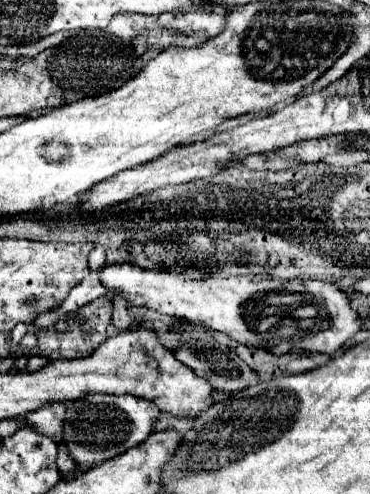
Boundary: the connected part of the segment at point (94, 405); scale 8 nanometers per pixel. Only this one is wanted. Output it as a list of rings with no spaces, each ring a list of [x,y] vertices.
[[[88,395],[80,401],[68,403],[64,439],[70,457],[76,465],[88,469],[90,465],[100,465],[106,459],[122,455],[124,451],[140,445],[152,433],[156,417],[160,417],[160,411],[152,401],[132,395]]]

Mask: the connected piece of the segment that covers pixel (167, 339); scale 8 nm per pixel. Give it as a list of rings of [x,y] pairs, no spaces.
[[[166,331],[164,335],[158,335],[160,337],[160,343],[168,349],[168,351],[176,351],[176,349],[180,349],[180,335],[178,333],[174,333],[174,331]]]

